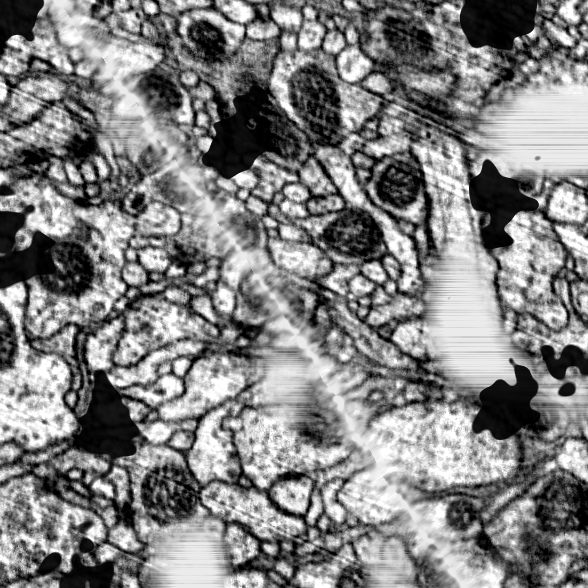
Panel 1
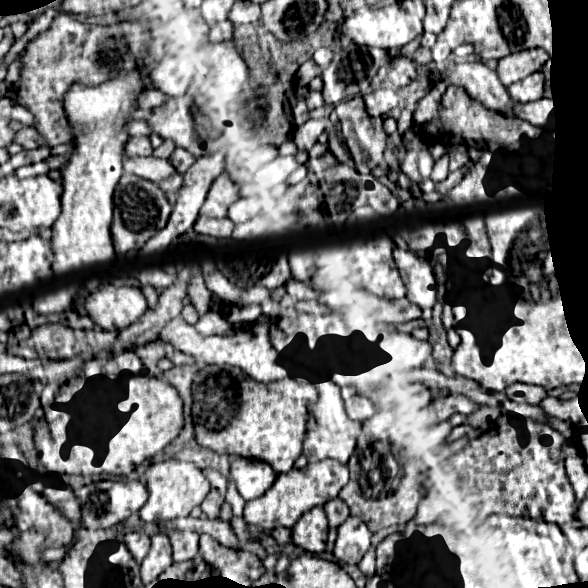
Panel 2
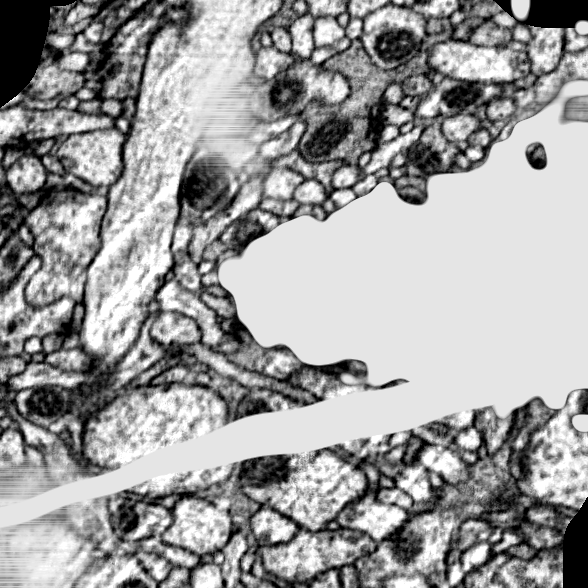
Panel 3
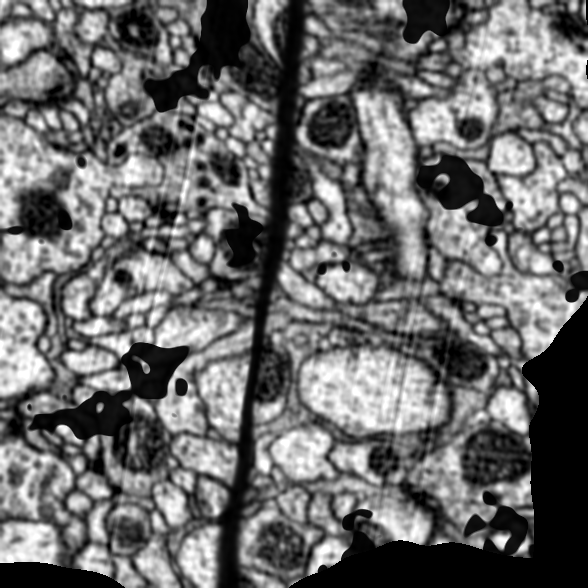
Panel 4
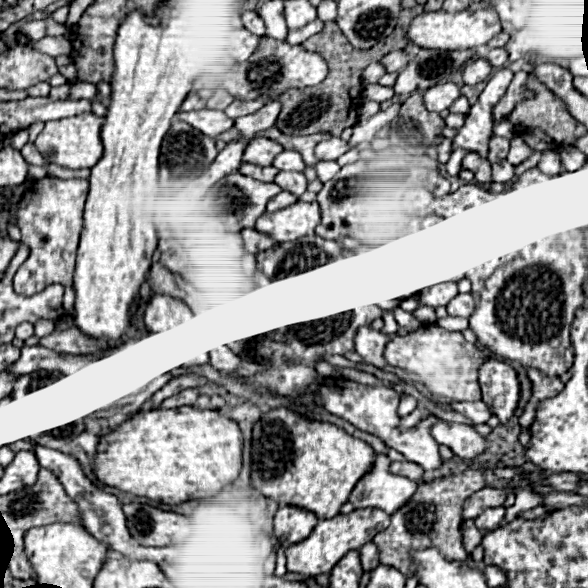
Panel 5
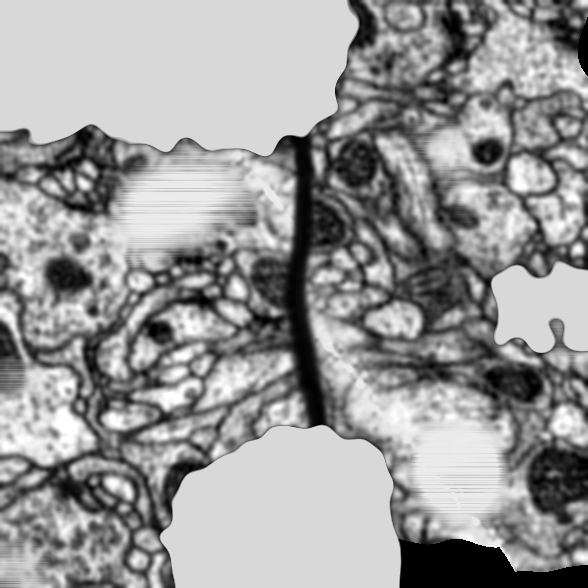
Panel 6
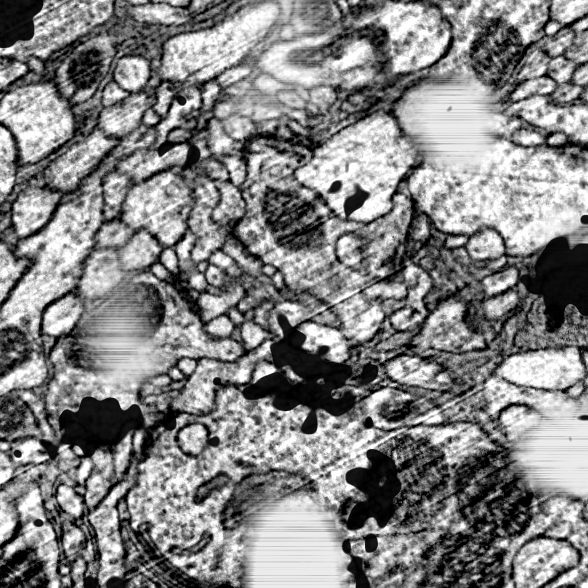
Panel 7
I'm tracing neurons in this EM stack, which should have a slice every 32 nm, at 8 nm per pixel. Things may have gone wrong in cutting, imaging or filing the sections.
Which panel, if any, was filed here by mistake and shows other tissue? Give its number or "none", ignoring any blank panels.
7

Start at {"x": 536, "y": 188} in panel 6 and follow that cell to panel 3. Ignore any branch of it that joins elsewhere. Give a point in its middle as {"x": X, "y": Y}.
{"x": 28, "y": 175}

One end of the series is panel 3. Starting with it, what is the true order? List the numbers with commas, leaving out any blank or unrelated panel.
3, 5, 2, 1, 4, 6

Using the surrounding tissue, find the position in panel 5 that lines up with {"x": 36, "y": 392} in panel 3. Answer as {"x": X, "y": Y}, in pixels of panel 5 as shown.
{"x": 33, "y": 380}

